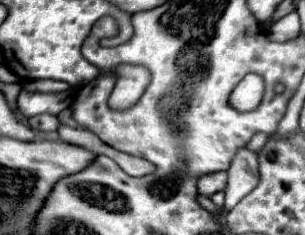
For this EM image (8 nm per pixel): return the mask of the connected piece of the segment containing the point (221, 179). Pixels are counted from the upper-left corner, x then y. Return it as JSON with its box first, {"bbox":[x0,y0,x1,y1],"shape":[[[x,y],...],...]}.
{"bbox":[197,172,227,196],"shape":[[[213,172],[213,174],[199,176],[199,180],[197,180],[197,190],[199,190],[199,194],[203,194],[203,196],[211,196],[211,194],[223,190],[225,184],[227,184],[227,172]]]}

